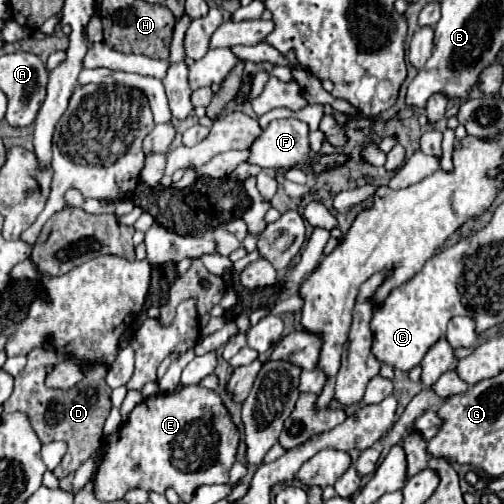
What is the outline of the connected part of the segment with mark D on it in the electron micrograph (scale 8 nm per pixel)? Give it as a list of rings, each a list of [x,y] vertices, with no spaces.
[[[33,349],[27,355],[25,369],[15,377],[15,389],[13,389],[13,395],[3,403],[3,413],[13,413],[13,411],[25,413],[41,443],[51,443],[61,439],[69,445],[61,463],[53,469],[53,475],[57,479],[63,479],[69,473],[75,473],[81,467],[81,463],[85,463],[91,457],[91,453],[101,447],[103,423],[111,411],[111,387],[105,383],[107,369],[101,365],[95,365],[87,371],[85,379],[75,387],[67,391],[49,389],[43,385],[43,381],[55,363],[59,363],[59,355],[55,351]]]

